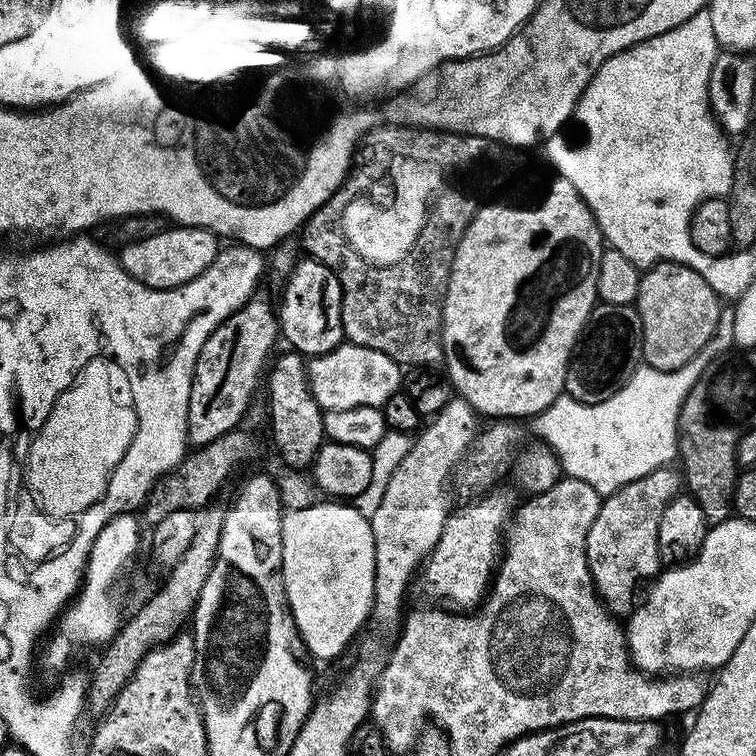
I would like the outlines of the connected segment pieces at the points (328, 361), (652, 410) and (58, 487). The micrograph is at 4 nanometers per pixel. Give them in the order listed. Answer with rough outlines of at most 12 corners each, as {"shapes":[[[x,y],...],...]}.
{"shapes":[[[357,344],[307,365],[324,412],[383,409],[401,365]],[[735,345],[642,364],[605,402],[531,421],[565,475],[614,493],[677,457],[684,400]],[[96,356],[28,448],[61,522],[104,497],[137,436],[123,364]]]}

